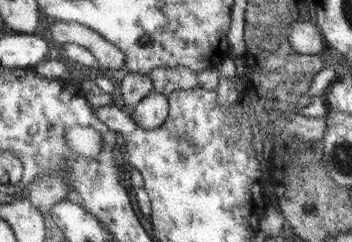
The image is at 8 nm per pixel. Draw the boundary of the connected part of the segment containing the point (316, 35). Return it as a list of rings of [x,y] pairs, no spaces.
[[[313,20],[295,21],[287,30],[289,44],[294,51],[320,55],[327,46],[321,30]]]

